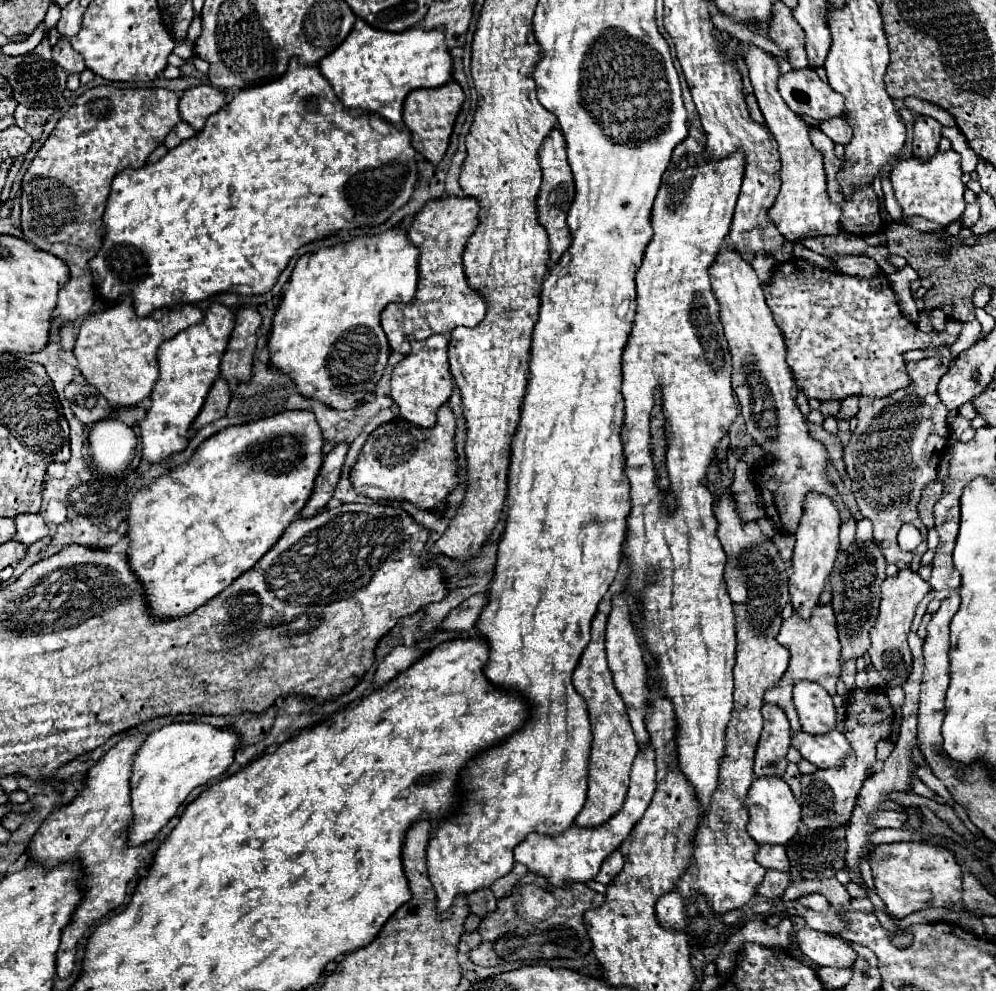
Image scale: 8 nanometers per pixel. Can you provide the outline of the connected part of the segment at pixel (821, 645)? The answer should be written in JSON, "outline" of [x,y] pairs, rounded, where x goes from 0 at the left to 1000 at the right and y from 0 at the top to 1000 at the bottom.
{"outline":[[[820,612],[820,616],[816,616],[812,628],[808,628],[808,626],[804,626],[800,622],[794,622],[790,626],[786,626],[786,632],[784,632],[784,636],[780,640],[780,648],[786,650],[792,656],[794,666],[792,666],[792,674],[786,680],[782,692],[772,694],[768,698],[768,708],[770,710],[778,710],[782,714],[788,714],[790,710],[794,710],[794,706],[796,706],[794,696],[796,696],[796,690],[800,686],[820,688],[834,702],[838,700],[838,688],[840,688],[840,684],[844,680],[844,666],[842,666],[844,650],[840,646],[840,632],[838,632],[838,622],[836,622],[834,612]]]}

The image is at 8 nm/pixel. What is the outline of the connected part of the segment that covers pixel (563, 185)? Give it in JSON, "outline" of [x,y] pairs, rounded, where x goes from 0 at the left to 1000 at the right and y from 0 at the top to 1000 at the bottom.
{"outline":[[[555,129],[551,137],[547,139],[543,151],[541,151],[541,165],[545,172],[545,186],[539,198],[539,212],[541,212],[541,224],[549,232],[551,238],[551,252],[553,252],[553,264],[561,264],[563,256],[571,250],[573,234],[567,226],[569,212],[577,200],[577,186],[575,186],[575,176],[569,165],[569,145],[561,129]]]}

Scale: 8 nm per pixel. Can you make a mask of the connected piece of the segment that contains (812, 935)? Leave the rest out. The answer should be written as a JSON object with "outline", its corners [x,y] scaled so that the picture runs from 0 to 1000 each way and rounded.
{"outline":[[[806,934],[798,945],[804,961],[814,967],[820,975],[836,975],[836,977],[850,977],[856,975],[860,963],[848,949],[820,940],[812,934]]]}

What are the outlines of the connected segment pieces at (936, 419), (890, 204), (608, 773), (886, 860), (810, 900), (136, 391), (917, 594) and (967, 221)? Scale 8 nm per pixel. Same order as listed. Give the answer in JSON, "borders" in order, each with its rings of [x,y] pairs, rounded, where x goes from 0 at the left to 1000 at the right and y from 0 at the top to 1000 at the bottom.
{"borders":[[[[927,361],[923,365],[911,365],[911,377],[915,387],[909,392],[891,398],[889,402],[872,402],[866,400],[862,404],[860,416],[860,432],[856,434],[852,446],[846,450],[846,466],[850,470],[850,478],[854,482],[854,494],[860,503],[860,511],[868,523],[877,527],[877,543],[885,551],[891,567],[907,567],[913,569],[919,559],[907,557],[901,551],[901,537],[905,529],[913,527],[925,535],[925,541],[931,541],[931,533],[925,529],[921,521],[921,509],[925,503],[925,494],[941,482],[941,470],[945,464],[945,456],[953,442],[949,408],[941,400],[941,387],[945,379],[951,375],[949,369],[943,367],[943,361]]],[[[893,178],[886,180],[886,191],[888,195],[889,210],[895,220],[898,221],[900,225],[903,225],[910,229],[915,229],[914,226],[909,225],[907,222],[906,212],[901,203],[899,202]]],[[[599,618],[595,624],[595,630],[593,630],[593,648],[589,650],[589,654],[583,660],[583,666],[575,678],[575,692],[589,708],[591,729],[593,729],[593,739],[595,739],[593,761],[591,761],[589,807],[587,807],[585,817],[577,825],[577,831],[583,836],[603,834],[605,829],[609,829],[623,817],[630,795],[632,795],[634,771],[642,759],[642,753],[638,749],[638,743],[636,743],[636,737],[634,737],[634,731],[630,725],[626,704],[621,702],[619,694],[615,692],[613,676],[609,672],[607,630],[609,630],[609,622]]],[[[897,850],[881,853],[874,860],[877,888],[883,906],[889,910],[893,922],[907,926],[919,918],[955,914],[965,910],[967,880],[957,860],[945,852],[933,850]]],[[[812,902],[812,904],[806,904],[802,906],[802,912],[818,918],[818,920],[828,920],[832,916],[832,910],[826,902]]],[[[130,303],[113,307],[103,315],[89,317],[77,337],[73,357],[77,359],[83,381],[95,390],[113,410],[136,410],[150,402],[160,381],[158,353],[164,343],[204,323],[204,315],[196,307],[182,311],[160,311],[154,317],[140,321]]],[[[907,573],[897,583],[889,583],[889,587],[885,589],[883,624],[874,636],[872,664],[874,664],[877,674],[889,686],[887,698],[891,698],[895,692],[905,692],[915,680],[915,658],[911,652],[911,642],[913,642],[913,634],[915,634],[915,628],[919,622],[919,614],[933,597],[935,597],[935,591],[929,585],[925,585],[923,579],[915,577],[913,573]]],[[[982,204],[972,206],[966,218],[966,228],[968,230],[975,230],[984,219],[984,207]]]]}

